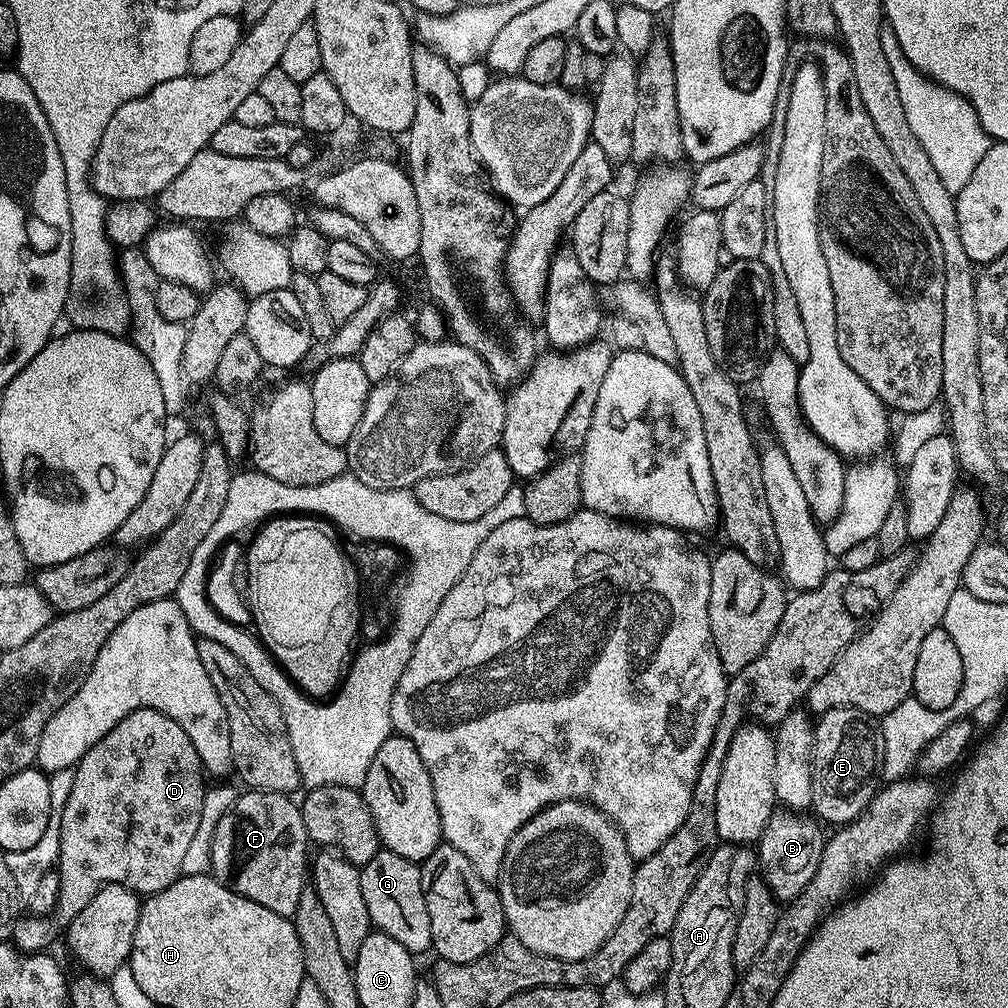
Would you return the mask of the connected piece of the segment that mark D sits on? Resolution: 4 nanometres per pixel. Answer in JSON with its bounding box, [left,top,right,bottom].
[10,708,206,952]

